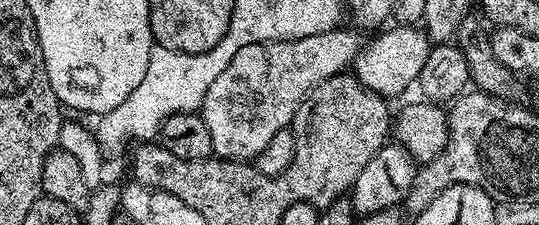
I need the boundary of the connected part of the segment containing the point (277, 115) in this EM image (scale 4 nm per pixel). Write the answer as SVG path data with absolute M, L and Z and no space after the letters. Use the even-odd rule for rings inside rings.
M344 27L310 34L310 38L251 44L238 50L204 95L202 115L206 130L210 130L212 156L225 162L255 161L270 138L291 125L298 106L313 90L351 69L366 40L353 27Z

